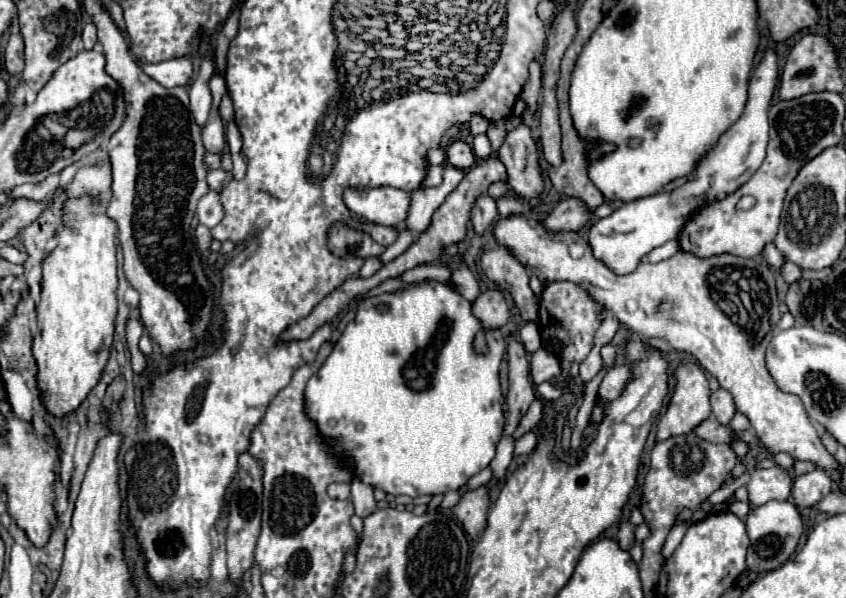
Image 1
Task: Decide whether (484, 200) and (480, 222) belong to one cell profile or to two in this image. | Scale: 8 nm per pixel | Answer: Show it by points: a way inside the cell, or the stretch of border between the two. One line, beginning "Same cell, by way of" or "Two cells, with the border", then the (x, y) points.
Same cell, by way of (486, 220)

